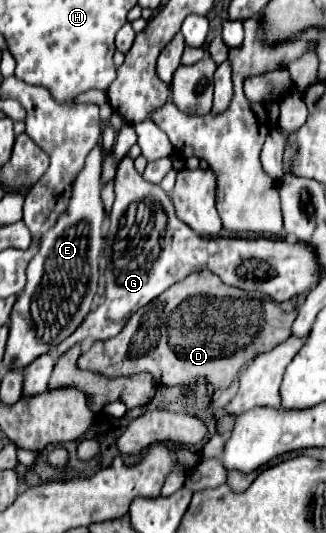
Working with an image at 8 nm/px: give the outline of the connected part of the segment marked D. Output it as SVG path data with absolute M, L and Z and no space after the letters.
M202 270L176 282L172 288L154 298L148 306L132 314L124 330L116 338L106 342L94 342L86 352L80 354L78 368L96 372L106 378L122 378L146 372L154 378L154 382L182 388L190 388L192 384L196 384L198 378L204 378L208 380L208 386L218 392L230 388L236 374L244 366L248 366L258 354L264 354L284 342L290 336L290 326L296 316L298 310L284 312L276 302L258 302L250 292L226 286L216 274Z

